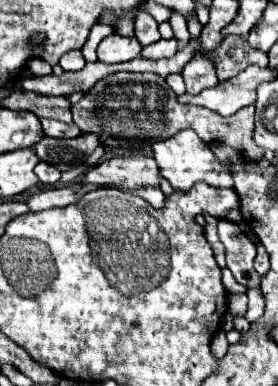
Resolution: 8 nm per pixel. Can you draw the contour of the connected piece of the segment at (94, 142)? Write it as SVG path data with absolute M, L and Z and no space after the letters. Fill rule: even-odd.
M81 133L75 139L51 139L43 137L39 143L35 143L35 153L41 161L51 163L59 171L67 171L75 165L81 165L87 161L87 157L101 145L103 141L99 135Z

